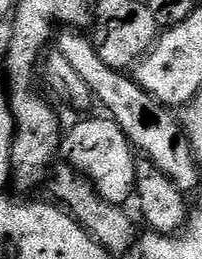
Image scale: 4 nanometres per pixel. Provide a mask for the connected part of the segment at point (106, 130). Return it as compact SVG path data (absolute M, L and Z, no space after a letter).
M110 115L102 116L87 117L84 121L77 122L68 133L66 130L61 149L64 154L67 152L66 160L79 170L82 176L89 178L104 199L115 205L126 206L127 200L135 197L137 153L114 118Z

